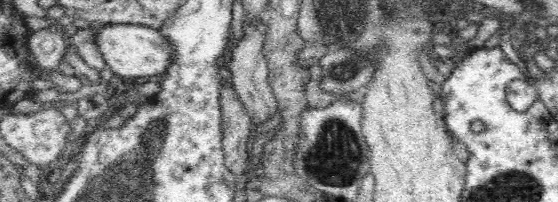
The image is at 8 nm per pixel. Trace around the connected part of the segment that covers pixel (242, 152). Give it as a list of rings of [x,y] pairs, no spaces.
[[[227,85],[220,88],[219,103],[222,117],[222,146],[224,162],[236,177],[246,176],[250,167],[247,140],[254,132],[251,116],[234,88]]]

